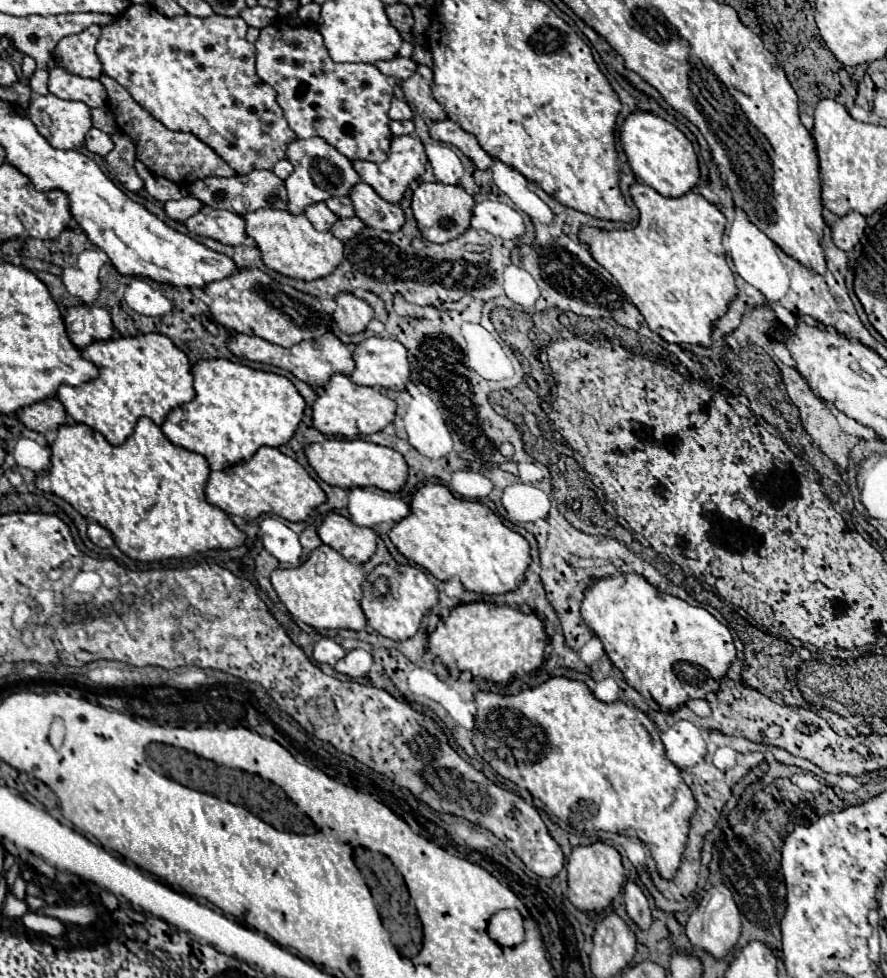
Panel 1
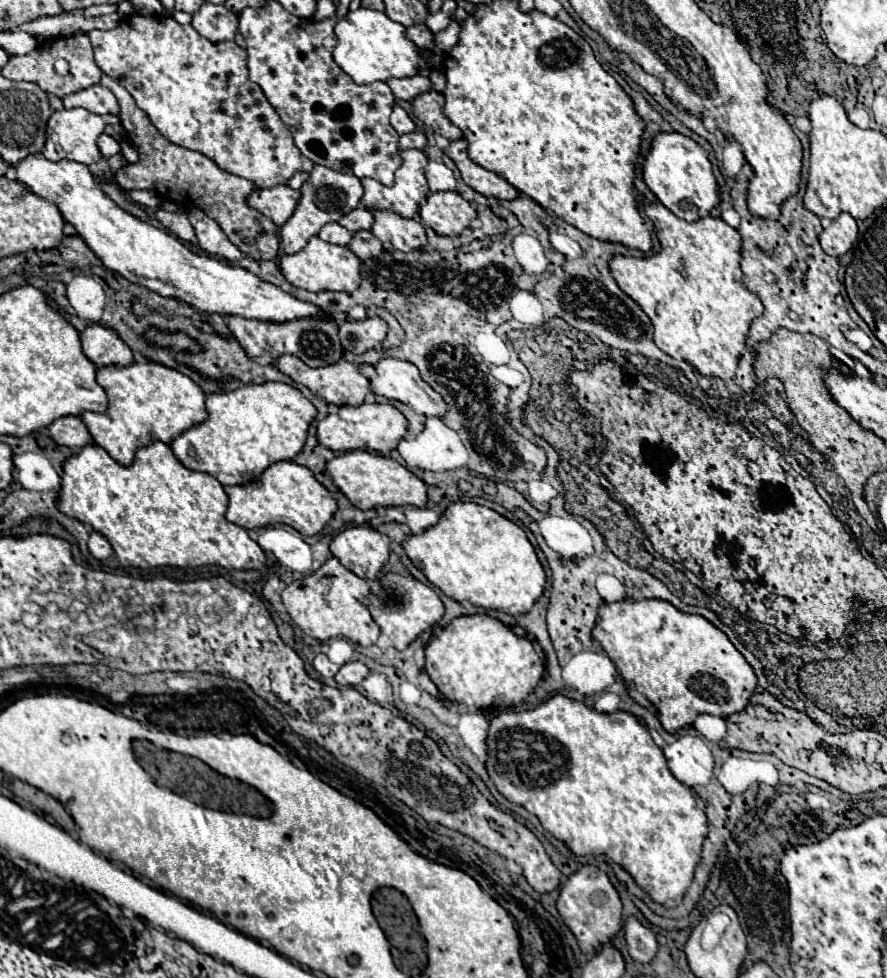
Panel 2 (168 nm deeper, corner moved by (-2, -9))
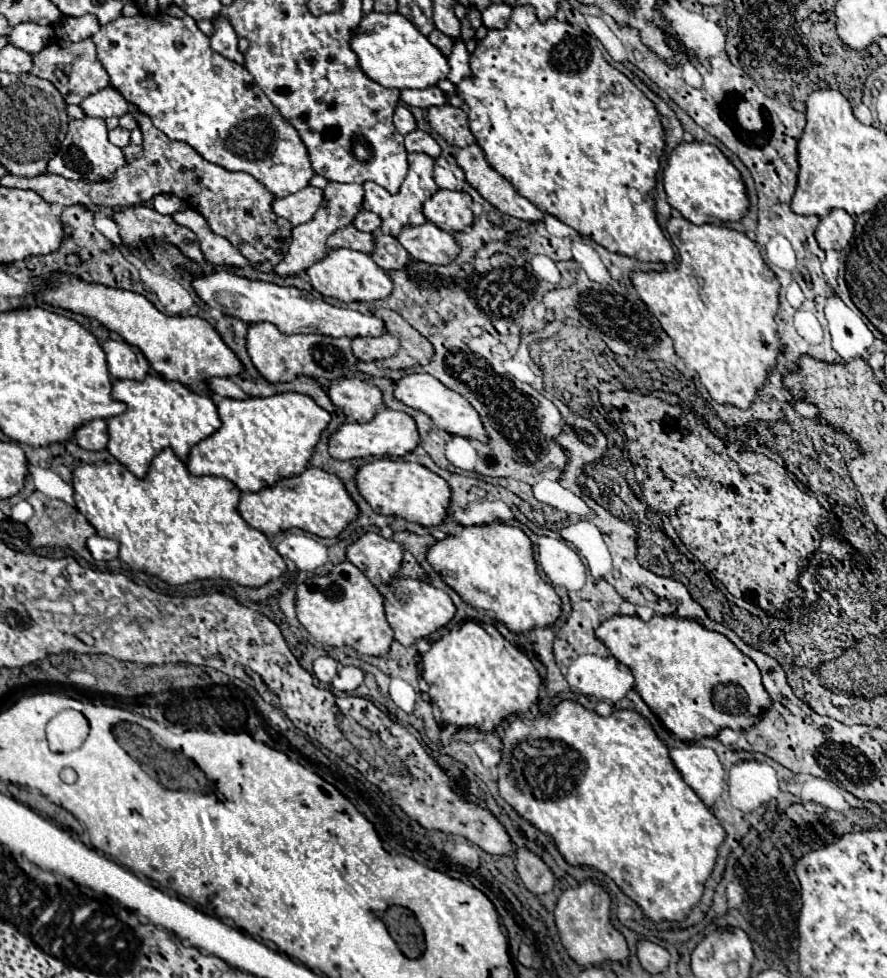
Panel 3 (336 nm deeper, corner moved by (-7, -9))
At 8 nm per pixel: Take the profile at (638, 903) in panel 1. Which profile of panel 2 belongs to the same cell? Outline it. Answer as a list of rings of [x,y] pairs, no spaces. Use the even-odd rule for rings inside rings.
[[[628,916],[624,924],[624,938],[628,944],[628,952],[638,962],[650,962],[658,950],[656,936],[650,928],[646,928],[640,920],[634,916]]]

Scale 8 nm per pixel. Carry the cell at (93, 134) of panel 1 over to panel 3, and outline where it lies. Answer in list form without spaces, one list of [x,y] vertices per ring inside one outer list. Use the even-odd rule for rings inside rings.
[[[121,126],[109,132],[109,140],[111,140],[115,146],[119,146],[119,148],[125,148],[125,146],[129,144],[129,138],[131,138],[131,132],[125,130],[125,128],[121,128]]]

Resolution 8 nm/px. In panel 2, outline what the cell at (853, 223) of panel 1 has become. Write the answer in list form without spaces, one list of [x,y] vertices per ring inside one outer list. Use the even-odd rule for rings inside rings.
[[[840,214],[836,220],[828,222],[820,234],[820,244],[830,256],[844,256],[858,238],[856,220],[850,214]]]

